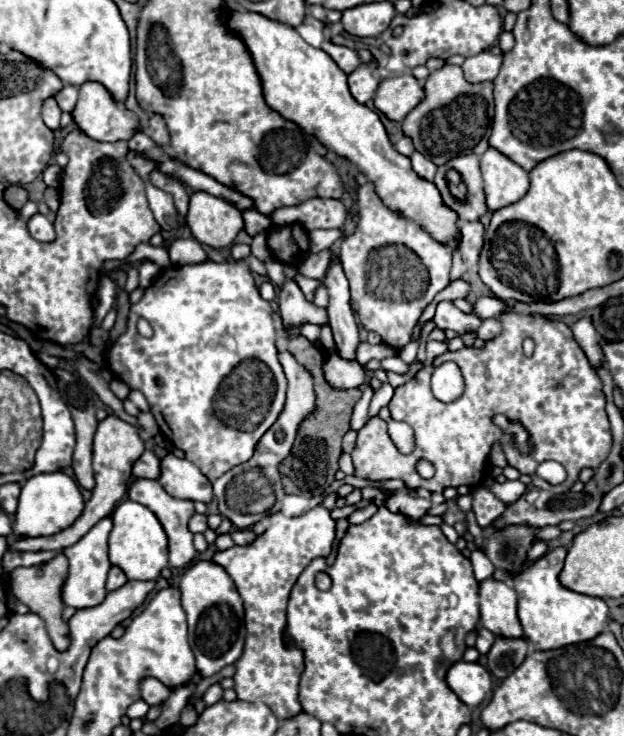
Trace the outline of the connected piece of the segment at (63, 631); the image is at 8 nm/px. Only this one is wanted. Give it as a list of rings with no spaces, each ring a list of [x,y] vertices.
[[[58,553],[54,559],[42,563],[42,565],[34,565],[34,567],[16,567],[10,573],[12,579],[12,593],[16,599],[20,599],[24,605],[28,605],[28,609],[36,615],[40,615],[46,623],[46,631],[54,643],[54,647],[58,651],[66,651],[70,637],[68,637],[68,623],[64,623],[62,619],[62,599],[60,599],[60,591],[64,585],[68,573],[68,559],[64,553]]]

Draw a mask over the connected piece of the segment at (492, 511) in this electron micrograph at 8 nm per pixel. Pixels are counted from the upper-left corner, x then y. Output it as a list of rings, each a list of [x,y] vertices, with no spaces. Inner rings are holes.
[[[480,487],[472,493],[472,511],[476,515],[476,521],[480,527],[488,527],[496,517],[504,513],[504,503],[498,501],[488,489]]]

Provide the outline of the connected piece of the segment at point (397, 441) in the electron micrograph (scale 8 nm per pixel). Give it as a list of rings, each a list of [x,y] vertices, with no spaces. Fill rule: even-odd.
[[[388,407],[382,408],[378,415],[387,422],[389,434],[396,435],[390,437],[398,450],[404,454],[411,453],[415,447],[413,429],[407,423],[393,420]]]

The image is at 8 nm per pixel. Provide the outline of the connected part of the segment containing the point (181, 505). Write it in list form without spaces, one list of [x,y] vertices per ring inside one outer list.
[[[138,479],[132,483],[132,487],[128,489],[128,499],[138,501],[142,505],[146,505],[162,523],[168,541],[170,541],[170,567],[186,567],[194,557],[196,557],[196,549],[192,545],[192,533],[188,529],[188,521],[194,515],[194,503],[192,501],[184,501],[184,499],[174,499],[172,495],[168,495],[164,491],[164,487],[158,481],[152,479]]]

